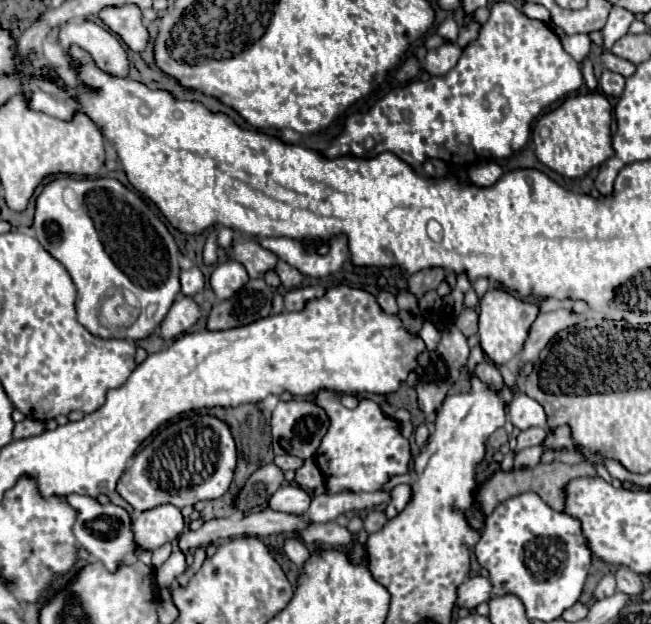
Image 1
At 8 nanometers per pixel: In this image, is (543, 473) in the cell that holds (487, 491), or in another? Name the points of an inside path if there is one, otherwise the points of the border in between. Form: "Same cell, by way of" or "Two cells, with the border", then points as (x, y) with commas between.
Same cell, by way of (516, 486)

